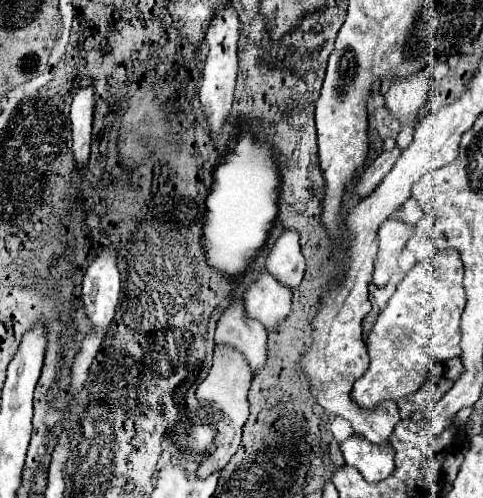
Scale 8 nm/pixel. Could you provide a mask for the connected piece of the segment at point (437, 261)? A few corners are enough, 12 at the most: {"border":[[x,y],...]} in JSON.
{"border":[[457,250],[415,264],[367,338],[353,402],[375,410],[461,358]]}

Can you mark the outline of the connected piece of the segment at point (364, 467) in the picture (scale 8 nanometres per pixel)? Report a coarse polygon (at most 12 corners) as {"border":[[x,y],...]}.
{"border":[[353,434],[341,442],[345,464],[367,482],[395,470],[395,450]]}

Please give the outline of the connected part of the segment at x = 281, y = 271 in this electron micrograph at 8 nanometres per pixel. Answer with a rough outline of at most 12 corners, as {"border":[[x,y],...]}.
{"border":[[285,230],[265,268],[297,288],[305,260],[297,230]]}

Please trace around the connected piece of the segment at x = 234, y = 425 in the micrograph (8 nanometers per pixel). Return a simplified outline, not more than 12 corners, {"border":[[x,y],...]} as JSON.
{"border":[[215,350],[197,400],[219,410],[199,478],[237,452],[253,374],[237,350]]}

